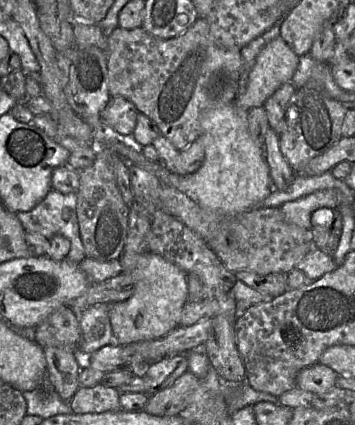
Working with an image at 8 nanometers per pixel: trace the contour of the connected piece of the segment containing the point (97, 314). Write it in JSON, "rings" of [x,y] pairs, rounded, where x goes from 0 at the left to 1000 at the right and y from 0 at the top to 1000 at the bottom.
{"rings":[[[276,713],[225,736],[228,798],[220,833],[228,840],[245,840],[290,814],[318,807],[307,718]]]}

